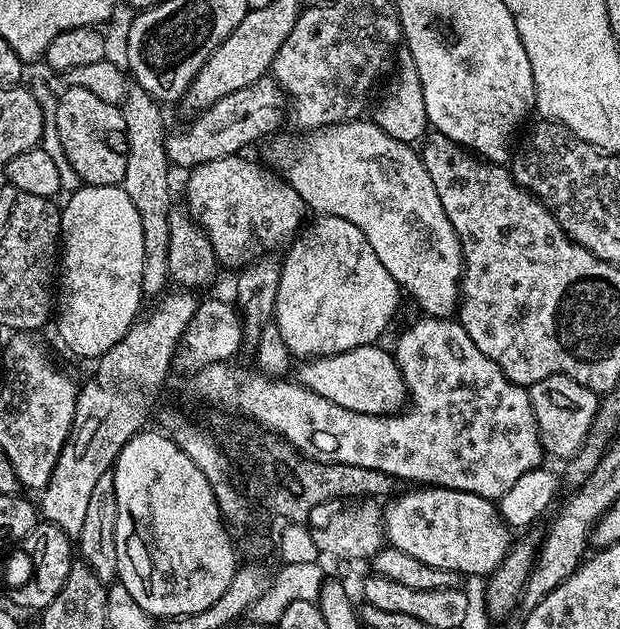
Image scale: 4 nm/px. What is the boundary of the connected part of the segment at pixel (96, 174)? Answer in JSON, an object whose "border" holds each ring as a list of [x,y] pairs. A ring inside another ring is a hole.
{"border":[[[78,85],[66,88],[66,93],[61,93],[57,98],[57,114],[55,124],[58,128],[60,142],[63,143],[63,150],[67,153],[70,165],[78,172],[79,179],[87,185],[121,185],[125,180],[127,171],[127,131],[123,123],[123,115],[120,108],[111,103],[103,103],[91,91],[83,91]]]}

